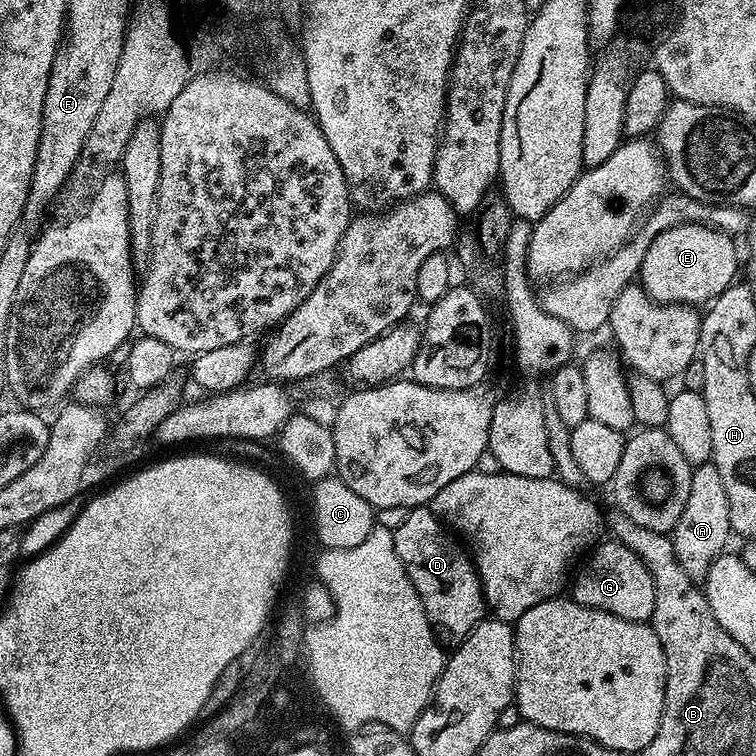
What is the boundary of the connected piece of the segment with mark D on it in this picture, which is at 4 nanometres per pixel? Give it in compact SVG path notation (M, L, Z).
M431 507L414 508L405 511L403 516L404 521L395 525L392 534L394 550L418 598L422 598L429 622L441 633L449 632L455 638L467 636L486 616L484 591L473 557L465 549L465 553L460 549L461 541L445 527L440 517L432 513Z

